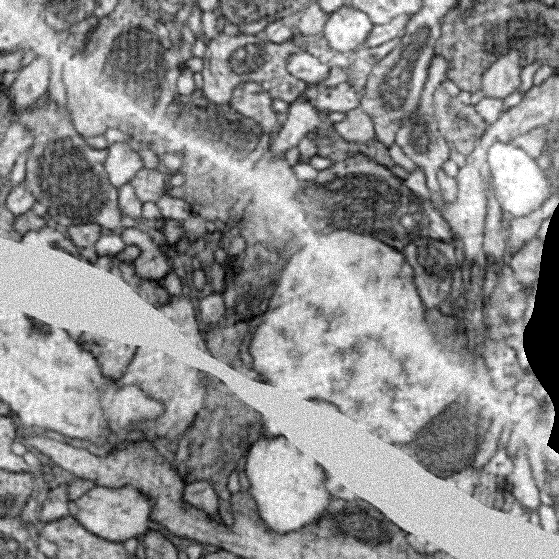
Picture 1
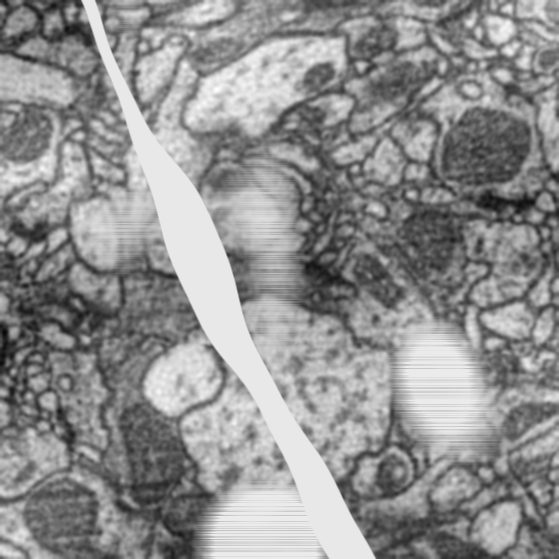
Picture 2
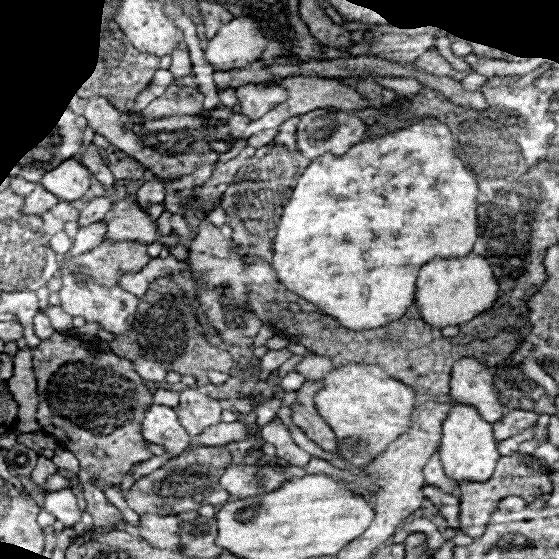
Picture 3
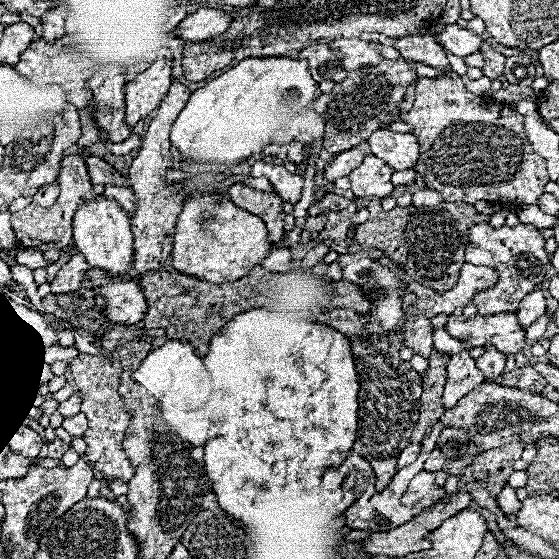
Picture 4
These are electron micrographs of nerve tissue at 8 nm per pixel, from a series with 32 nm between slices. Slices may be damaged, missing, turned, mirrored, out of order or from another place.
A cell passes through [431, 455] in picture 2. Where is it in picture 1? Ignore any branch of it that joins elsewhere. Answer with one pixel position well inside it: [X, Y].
[417, 182]

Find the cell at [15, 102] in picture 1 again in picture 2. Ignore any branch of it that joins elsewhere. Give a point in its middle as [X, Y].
[499, 29]

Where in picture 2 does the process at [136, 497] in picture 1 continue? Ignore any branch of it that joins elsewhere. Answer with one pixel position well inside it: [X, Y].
[96, 234]

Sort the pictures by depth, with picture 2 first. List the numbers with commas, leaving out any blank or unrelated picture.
2, 3, 4, 1

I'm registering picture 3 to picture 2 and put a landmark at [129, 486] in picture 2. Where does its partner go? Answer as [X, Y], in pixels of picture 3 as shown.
[545, 204]

